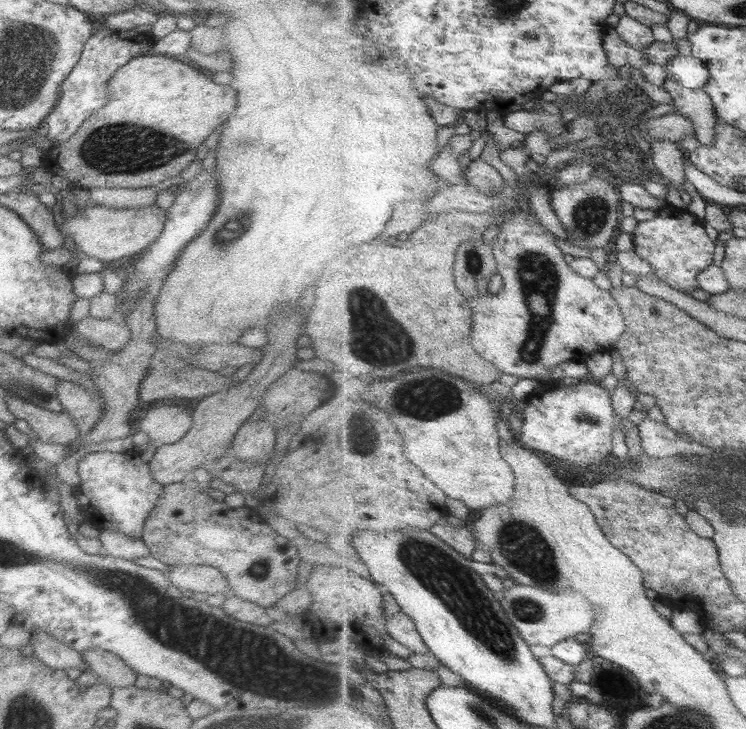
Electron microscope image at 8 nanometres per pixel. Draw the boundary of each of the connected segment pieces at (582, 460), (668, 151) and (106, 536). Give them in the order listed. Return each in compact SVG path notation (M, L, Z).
M578 382L563 388L545 384L541 391L530 395L522 406L526 406L522 410L525 424L518 440L526 448L568 460L578 467L582 476L588 476L591 466L602 464L610 454L615 453L618 423L613 420L616 412L613 393L599 383Z
M658 140L649 146L653 154L653 166L668 178L670 185L686 192L687 159L680 150L680 143L672 140Z
M104 530L100 531L98 538L104 548L104 555L134 561L151 554L141 539L134 539L122 533Z

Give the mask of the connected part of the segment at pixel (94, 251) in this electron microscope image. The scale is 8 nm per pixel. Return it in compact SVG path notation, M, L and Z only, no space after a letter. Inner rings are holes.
M90 203L80 208L76 216L65 216L60 233L72 237L82 255L98 258L107 264L139 253L156 242L164 230L166 216L167 210L156 204L118 210Z

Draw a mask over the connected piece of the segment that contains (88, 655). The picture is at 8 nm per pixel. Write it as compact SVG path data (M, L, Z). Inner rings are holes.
M90 648L90 650L84 650L81 655L90 669L100 679L106 680L110 688L125 688L137 682L138 673L108 650Z

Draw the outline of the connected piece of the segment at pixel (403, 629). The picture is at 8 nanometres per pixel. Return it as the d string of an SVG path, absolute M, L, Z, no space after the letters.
M403 610L388 620L388 632L396 640L418 654L431 654L432 650L419 631L416 621Z

